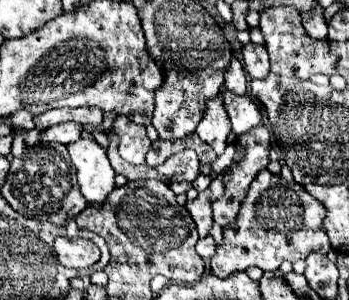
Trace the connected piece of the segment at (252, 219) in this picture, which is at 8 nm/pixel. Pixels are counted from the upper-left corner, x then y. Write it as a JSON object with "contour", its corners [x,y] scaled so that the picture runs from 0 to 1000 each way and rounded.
{"contour":[[[751,567],[716,613],[676,747],[642,767],[642,820],[619,820],[619,853],[602,873],[607,913],[625,927],[653,927],[665,907],[699,907],[716,887],[791,900],[814,867],[871,867],[888,840],[934,847],[946,833],[946,800],[923,760],[928,720],[928,687],[865,620],[848,607],[825,613],[802,587]]]}

